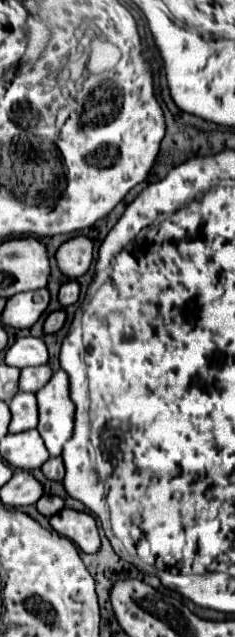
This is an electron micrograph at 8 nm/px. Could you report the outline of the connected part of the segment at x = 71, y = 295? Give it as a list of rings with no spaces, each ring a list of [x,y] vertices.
[[[69,280],[59,290],[59,302],[63,306],[71,306],[71,304],[75,304],[79,300],[79,294],[81,294],[81,284],[77,280]]]

